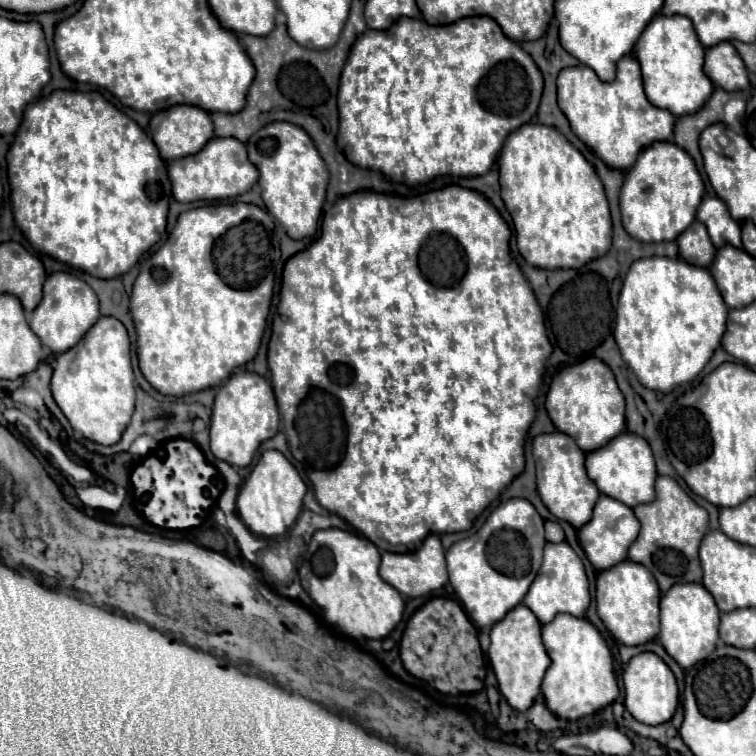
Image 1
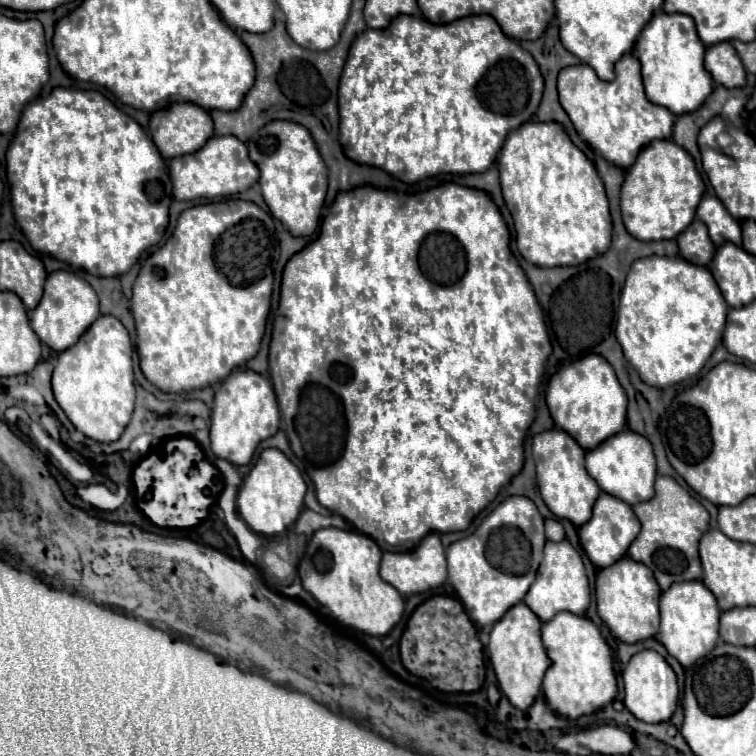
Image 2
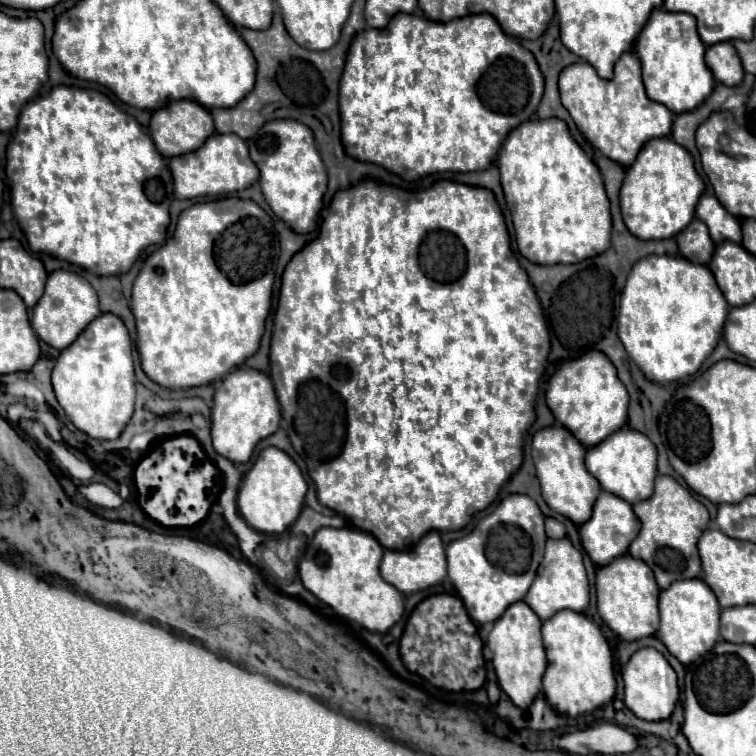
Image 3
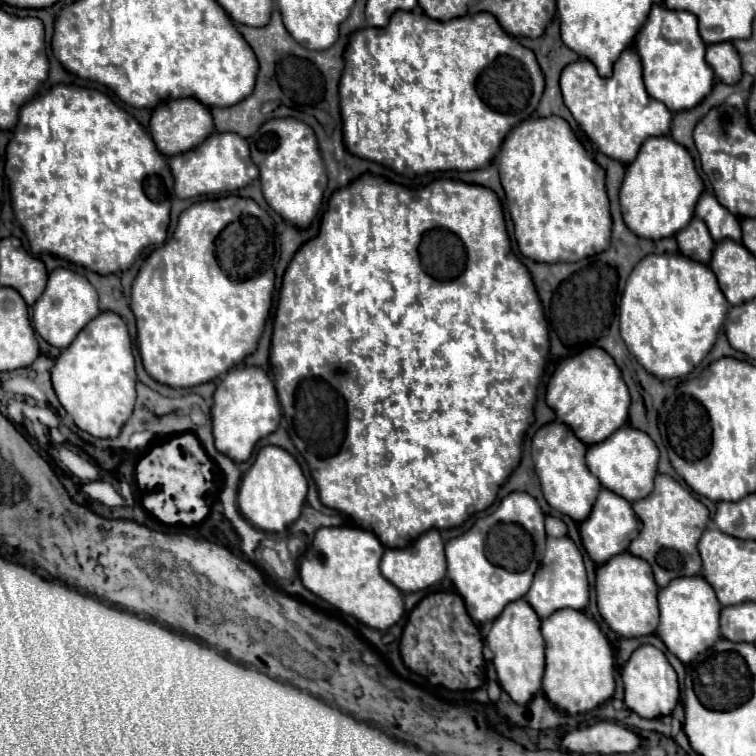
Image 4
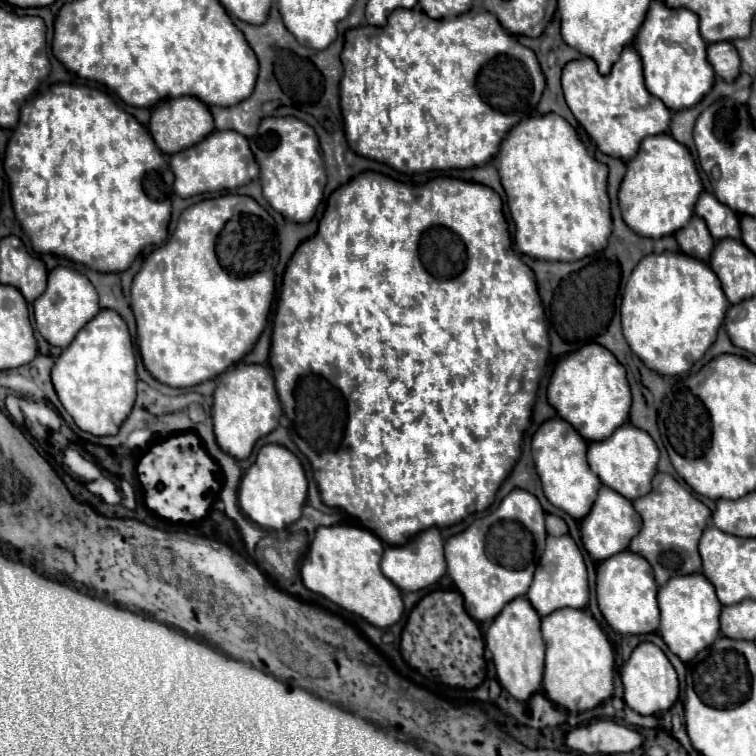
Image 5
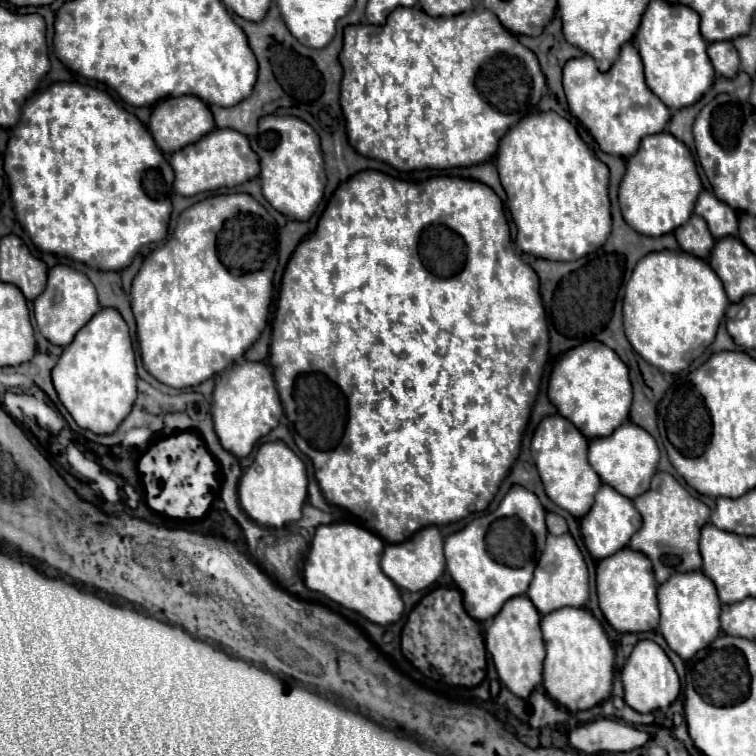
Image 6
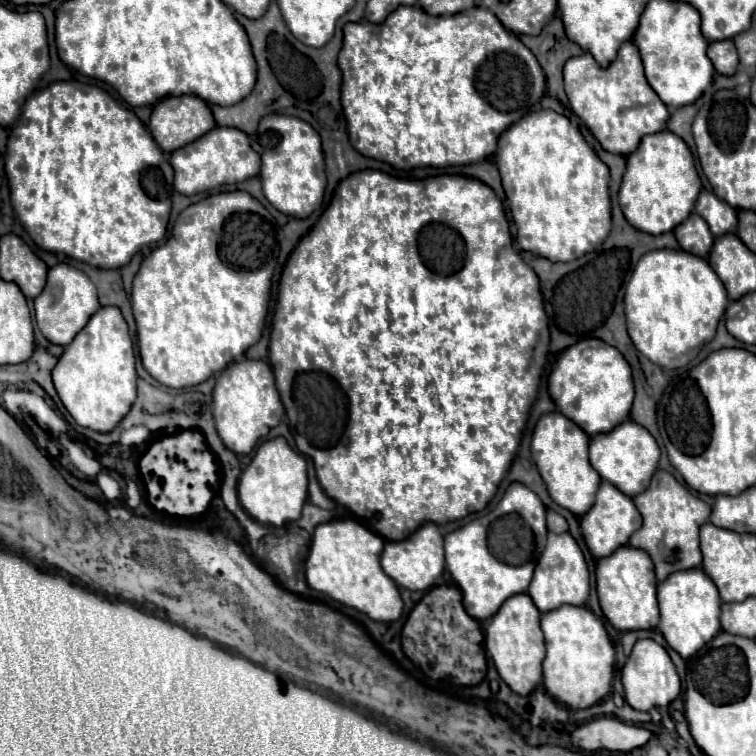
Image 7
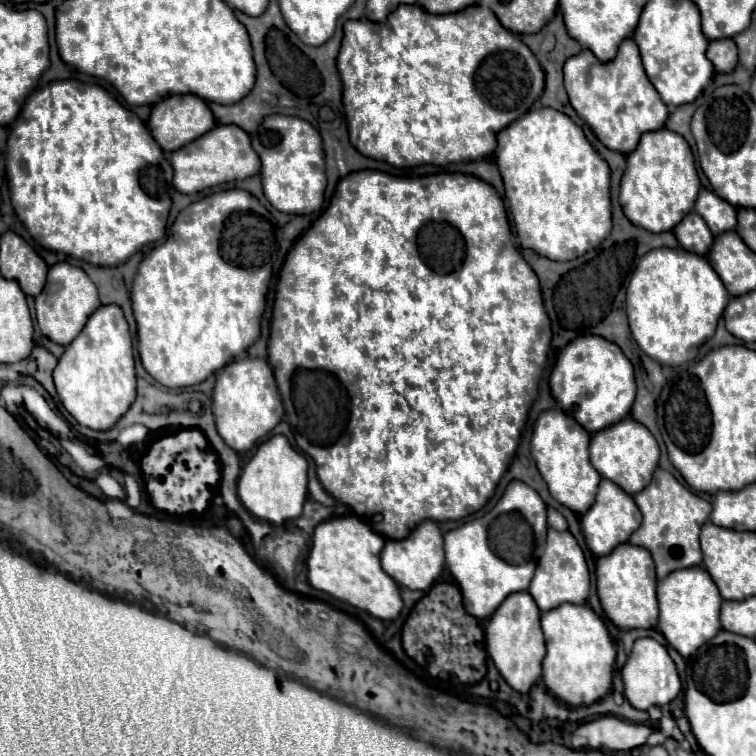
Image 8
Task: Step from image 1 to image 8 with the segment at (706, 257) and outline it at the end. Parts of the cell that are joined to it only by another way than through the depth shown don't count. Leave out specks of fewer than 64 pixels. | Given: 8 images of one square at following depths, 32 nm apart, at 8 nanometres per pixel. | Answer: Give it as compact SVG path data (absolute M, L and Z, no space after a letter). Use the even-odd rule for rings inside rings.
M694 210L690 214L686 214L680 224L676 224L674 234L684 250L696 252L700 256L708 254L708 248L712 246L712 240L714 240L710 228L704 224L702 216Z

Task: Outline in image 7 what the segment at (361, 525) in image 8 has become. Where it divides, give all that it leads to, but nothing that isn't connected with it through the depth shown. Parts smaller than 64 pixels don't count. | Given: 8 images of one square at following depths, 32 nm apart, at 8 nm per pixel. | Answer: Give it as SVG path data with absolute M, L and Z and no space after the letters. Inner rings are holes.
M354 518L330 520L316 526L310 556L306 560L306 582L310 588L368 614L378 622L394 622L402 614L402 598L394 580L382 570L380 554L384 538Z

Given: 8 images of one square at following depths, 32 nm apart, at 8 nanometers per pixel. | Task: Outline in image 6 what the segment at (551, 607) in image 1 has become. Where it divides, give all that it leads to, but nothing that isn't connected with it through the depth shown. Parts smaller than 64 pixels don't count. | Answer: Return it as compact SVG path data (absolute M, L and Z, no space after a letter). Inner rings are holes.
M548 534L546 550L542 552L536 570L534 570L534 580L528 588L528 598L534 602L540 614L548 614L556 608L562 606L584 606L588 600L588 568L584 562L584 556L580 548L576 546L574 538L570 534L554 536Z

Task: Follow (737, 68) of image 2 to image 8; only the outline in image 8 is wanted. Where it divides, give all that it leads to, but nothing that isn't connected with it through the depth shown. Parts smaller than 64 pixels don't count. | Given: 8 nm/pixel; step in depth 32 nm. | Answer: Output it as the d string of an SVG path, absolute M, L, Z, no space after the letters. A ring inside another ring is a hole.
M732 38L712 40L708 46L708 60L718 72L732 72L738 64L738 48Z

